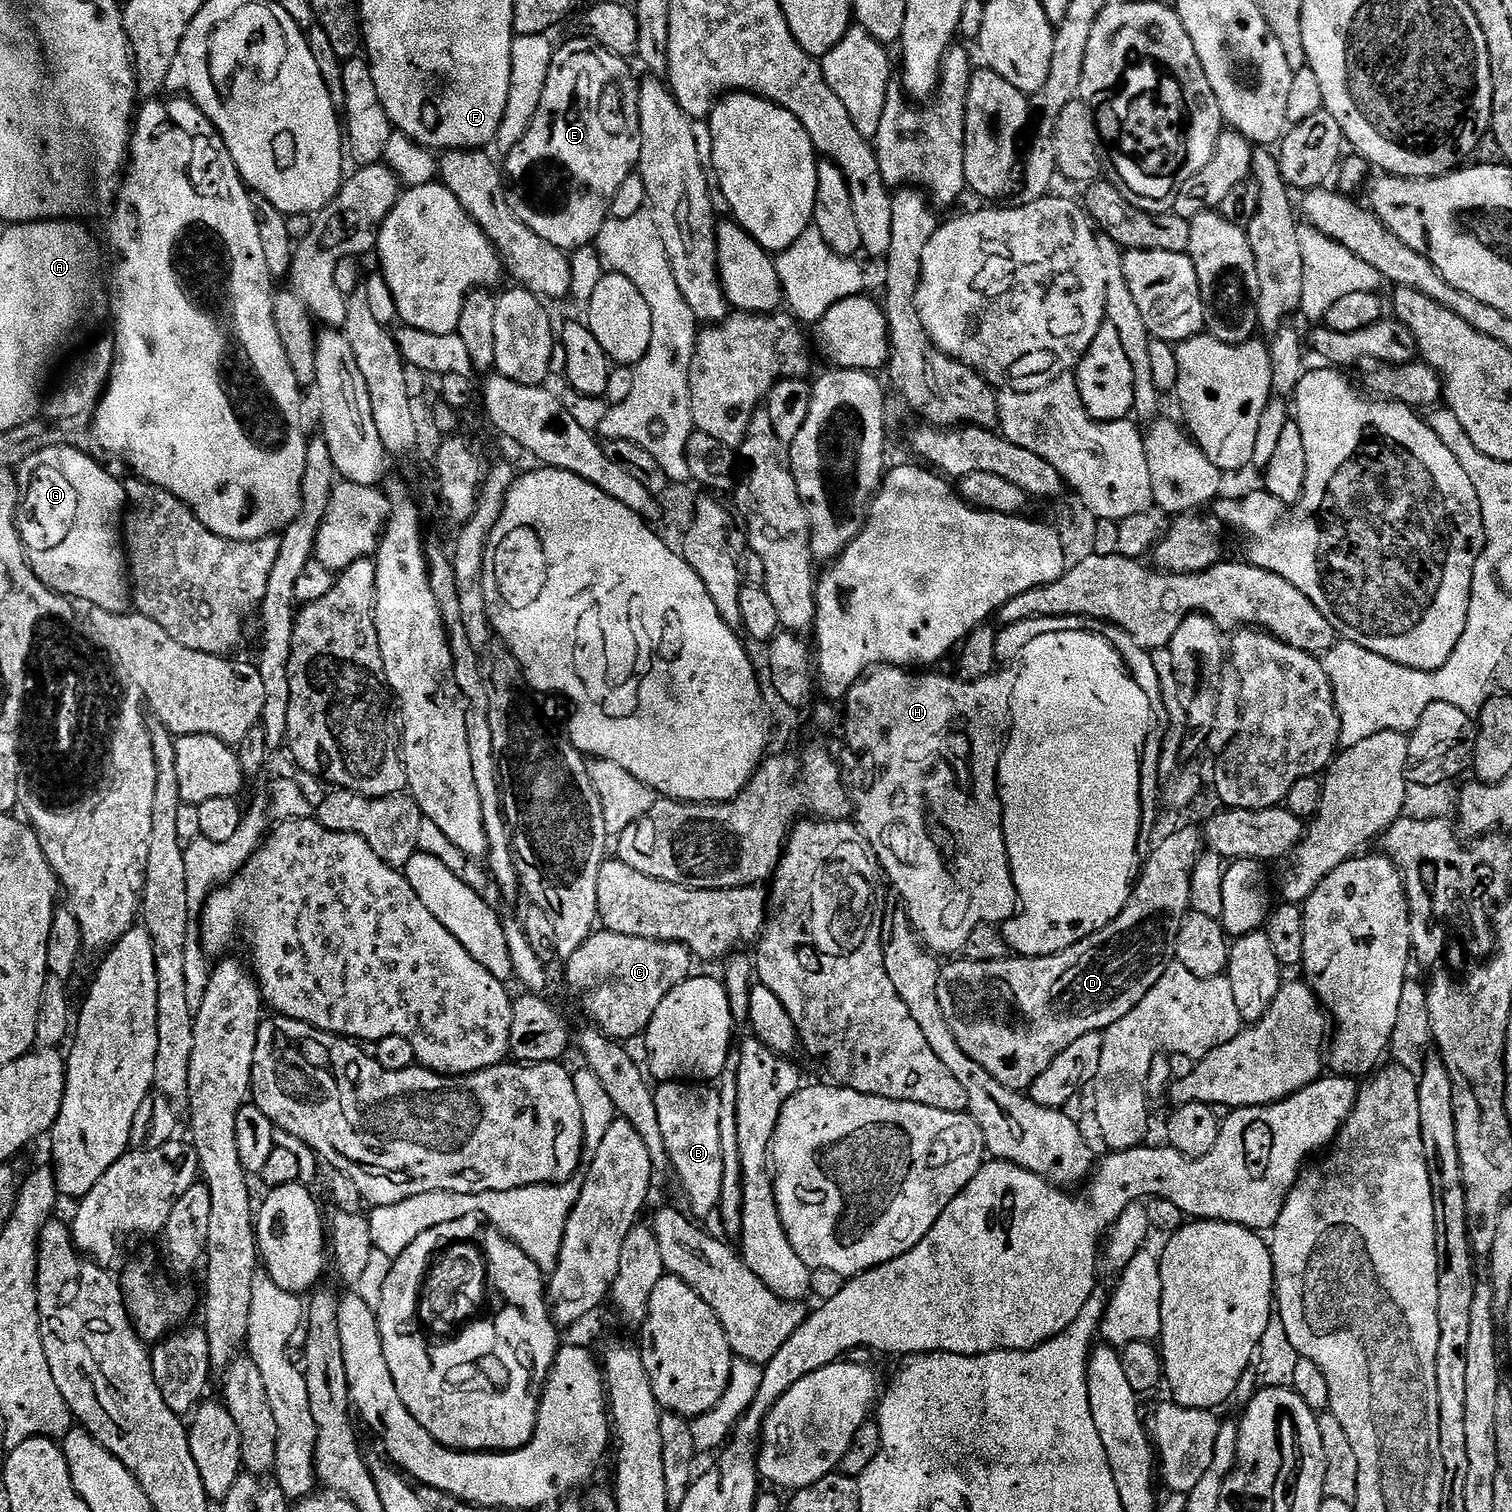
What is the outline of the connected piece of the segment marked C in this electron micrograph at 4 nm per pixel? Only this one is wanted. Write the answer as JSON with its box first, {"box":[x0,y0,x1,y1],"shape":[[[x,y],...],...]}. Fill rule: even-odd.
{"box":[566,930,694,1042],"shape":[[[597,930],[589,940],[566,961],[568,968],[568,984],[576,992],[584,995],[584,1008],[593,1016],[595,1027],[605,1032],[607,1036],[621,1042],[629,1042],[643,1037],[650,1026],[650,1018],[654,1018],[654,1010],[689,976],[693,975],[694,957],[685,944],[666,940],[651,940],[650,938],[634,938],[626,934]]]}

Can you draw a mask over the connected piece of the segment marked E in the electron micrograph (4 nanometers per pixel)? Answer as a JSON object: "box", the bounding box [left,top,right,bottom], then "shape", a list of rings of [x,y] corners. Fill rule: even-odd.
{"box":[502,39,642,250],"shape":[[[583,39],[584,40],[572,40],[569,44],[562,45],[561,48],[559,45],[559,47],[553,51],[550,74],[546,78],[546,90],[542,90],[542,102],[538,102],[538,114],[534,114],[534,122],[530,122],[530,130],[526,130],[522,142],[518,142],[507,151],[506,156],[508,156],[508,161],[503,161],[502,164],[507,179],[511,181],[511,183],[512,180],[516,183],[513,188],[511,185],[510,191],[508,192],[508,201],[514,210],[514,214],[518,214],[518,218],[522,222],[526,222],[526,226],[530,226],[530,230],[534,230],[534,234],[538,234],[538,238],[546,238],[546,242],[550,242],[554,246],[565,250],[586,248],[595,241],[596,236],[602,230],[602,226],[610,219],[614,193],[618,190],[618,186],[622,186],[622,182],[626,182],[626,178],[637,171],[640,163],[640,151],[642,150],[640,115],[638,114],[638,94],[640,93],[638,76],[632,73],[632,68],[628,65],[631,63],[629,63],[625,57],[616,56],[612,52],[607,52],[591,39]],[[540,167],[549,168],[554,175],[560,176],[560,180],[564,184],[524,184],[528,180],[528,175],[530,175],[535,168]]]}

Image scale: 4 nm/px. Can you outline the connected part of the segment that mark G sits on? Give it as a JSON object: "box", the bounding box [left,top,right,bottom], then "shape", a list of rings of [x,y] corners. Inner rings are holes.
{"box":[18,448,130,614],"shape":[[[52,448],[44,456],[44,461],[32,472],[32,481],[26,484],[26,491],[22,496],[22,511],[18,516],[18,527],[20,530],[20,540],[24,544],[24,550],[28,554],[28,562],[32,565],[34,574],[42,581],[47,588],[53,592],[73,601],[85,600],[88,604],[93,604],[93,609],[101,612],[111,612],[113,614],[124,614],[130,608],[130,569],[126,555],[126,545],[124,543],[124,521],[126,519],[126,509],[129,507],[128,490],[123,483],[119,484],[106,469],[99,459],[91,460],[84,452],[79,452],[76,448]]]}

